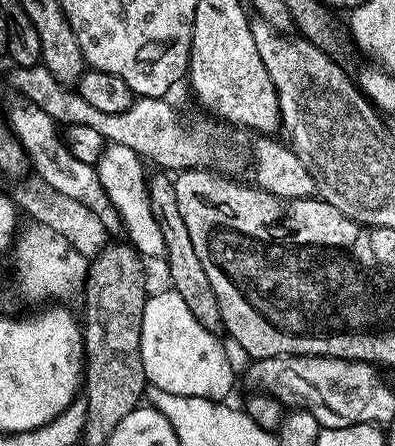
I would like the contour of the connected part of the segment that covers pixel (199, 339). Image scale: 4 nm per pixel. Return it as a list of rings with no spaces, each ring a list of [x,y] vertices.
[[[165,288],[157,294],[149,293],[144,300],[140,333],[145,383],[154,390],[174,392],[174,396],[198,396],[212,402],[227,399],[232,390],[232,362],[216,337],[198,324],[177,290]]]

